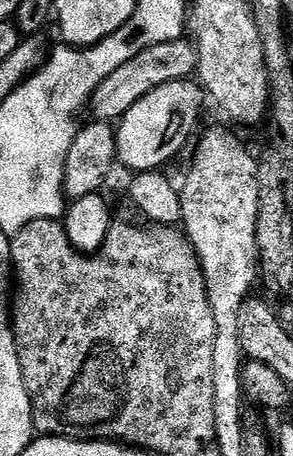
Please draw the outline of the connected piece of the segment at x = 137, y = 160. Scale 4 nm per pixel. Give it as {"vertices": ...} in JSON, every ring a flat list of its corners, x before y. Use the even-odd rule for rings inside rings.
{"vertices":[[193,80,168,82,155,88,155,92,147,92,147,96,143,96,143,100,139,100,139,104,135,104,135,108,131,108,131,112,124,114,116,123,118,163,133,170,132,172,160,171,165,168,165,165,188,144,189,137,198,133,197,121,201,118,201,105,204,102,207,102,206,95]]}

